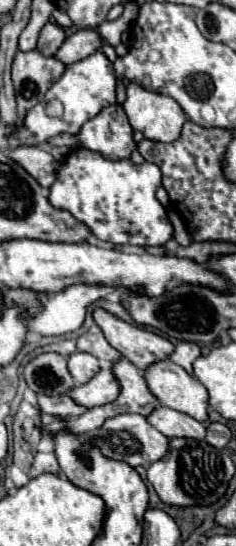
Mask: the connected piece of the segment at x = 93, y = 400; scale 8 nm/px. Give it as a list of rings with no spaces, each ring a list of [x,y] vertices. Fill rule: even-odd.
[[[100,368],[94,378],[90,378],[86,384],[74,386],[68,396],[84,406],[84,408],[94,408],[94,406],[104,406],[108,402],[114,402],[120,394],[120,386],[112,374],[110,368]]]

